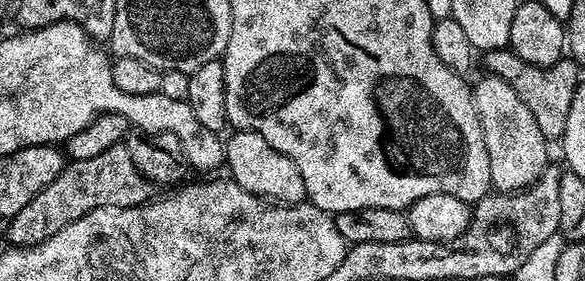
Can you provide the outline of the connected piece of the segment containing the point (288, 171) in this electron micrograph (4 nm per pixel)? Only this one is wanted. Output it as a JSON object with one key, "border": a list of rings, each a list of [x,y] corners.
{"border":[[[239,129],[225,138],[225,168],[230,168],[229,176],[241,189],[254,193],[257,197],[265,197],[275,203],[297,205],[306,201],[306,188],[300,171],[296,171],[296,163],[288,159],[264,135],[256,135],[250,129]]]}

